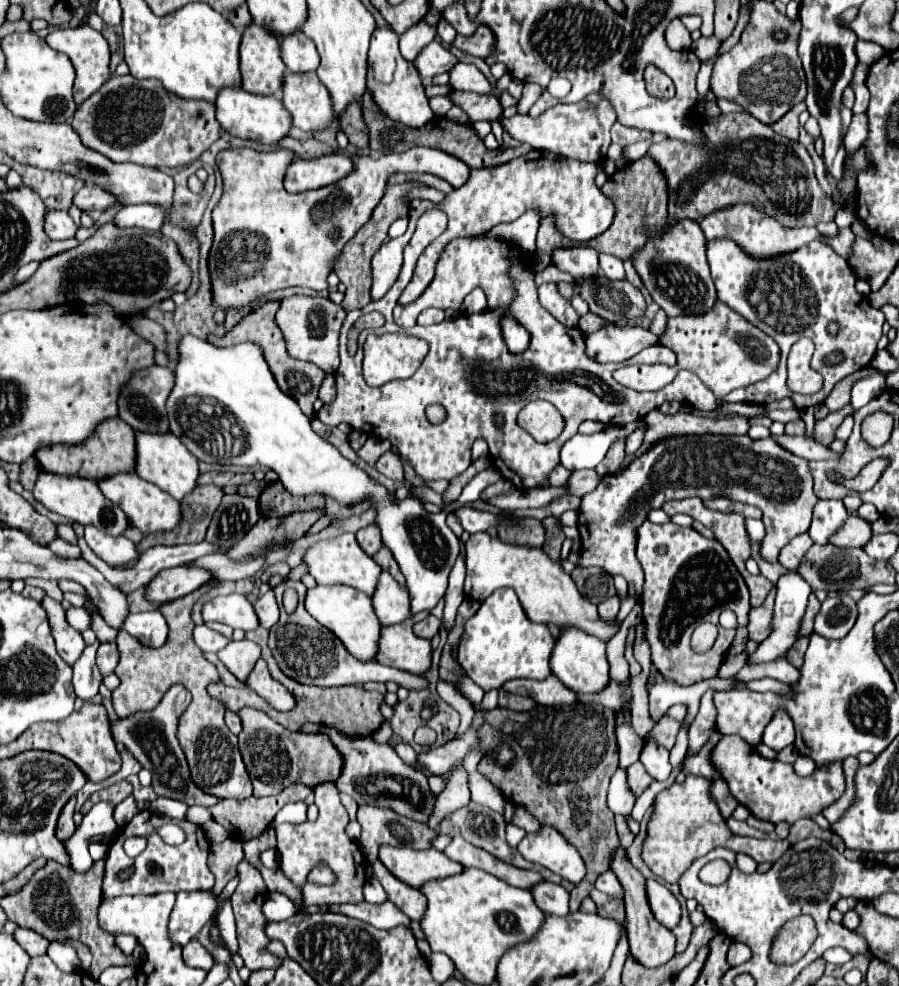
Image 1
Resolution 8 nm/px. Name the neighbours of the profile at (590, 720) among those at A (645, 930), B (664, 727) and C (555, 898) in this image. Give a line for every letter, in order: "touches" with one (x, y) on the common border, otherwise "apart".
A: touches (612, 856)
B: apart
C: touches (569, 900)

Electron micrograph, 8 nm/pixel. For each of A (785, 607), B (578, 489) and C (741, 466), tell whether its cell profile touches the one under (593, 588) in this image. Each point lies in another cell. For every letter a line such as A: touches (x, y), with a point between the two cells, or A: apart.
A: apart
B: apart
C: touches (597, 567)

